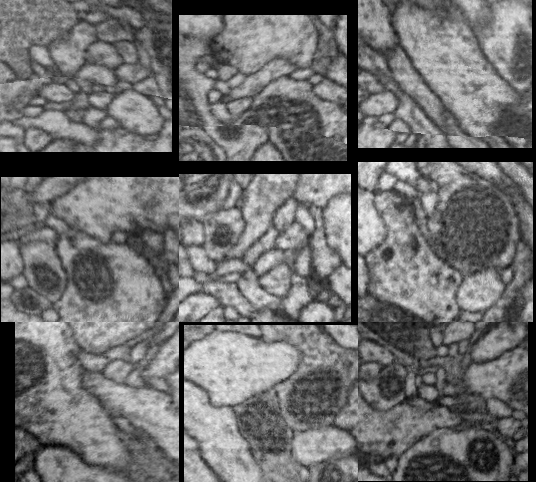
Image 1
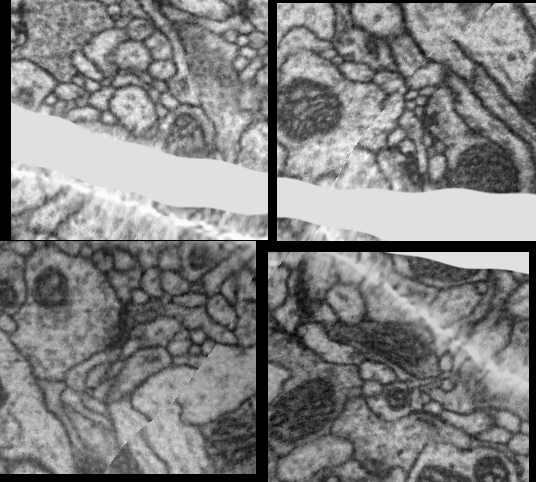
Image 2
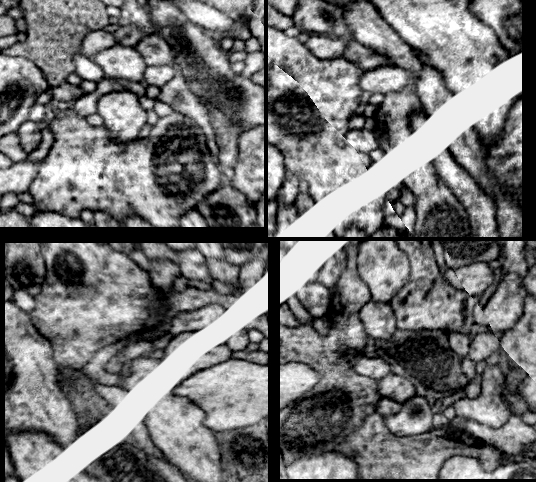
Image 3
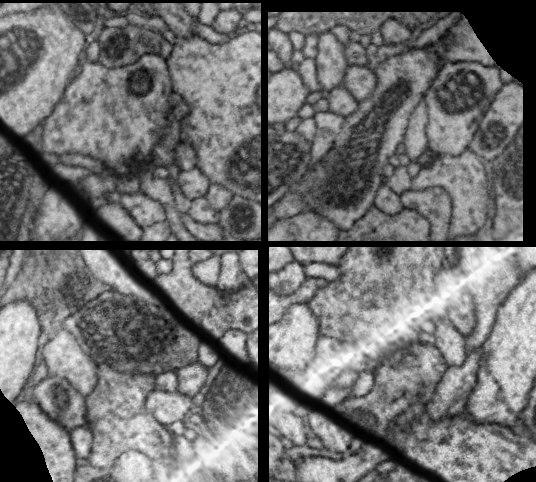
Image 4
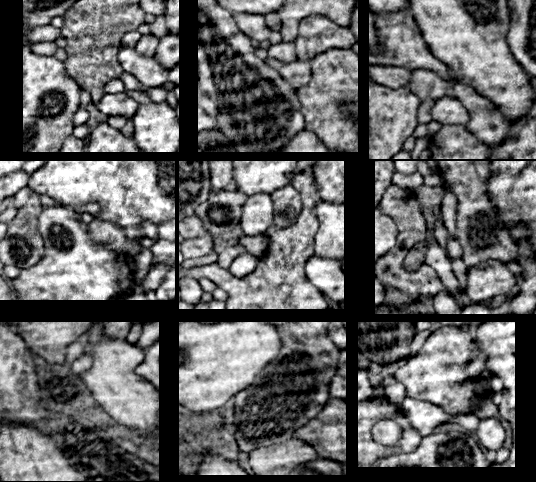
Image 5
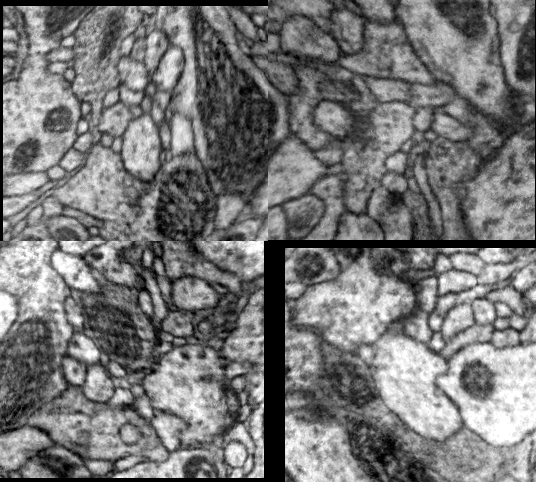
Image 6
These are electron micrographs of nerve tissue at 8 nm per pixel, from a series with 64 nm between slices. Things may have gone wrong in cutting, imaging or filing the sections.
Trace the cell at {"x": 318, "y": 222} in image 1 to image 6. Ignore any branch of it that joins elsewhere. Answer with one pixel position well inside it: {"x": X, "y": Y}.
{"x": 28, "y": 366}

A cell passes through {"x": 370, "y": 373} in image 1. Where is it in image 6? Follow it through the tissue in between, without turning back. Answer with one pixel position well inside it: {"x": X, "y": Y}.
{"x": 74, "y": 370}

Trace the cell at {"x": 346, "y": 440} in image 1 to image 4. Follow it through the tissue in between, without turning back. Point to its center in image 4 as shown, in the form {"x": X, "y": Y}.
{"x": 63, "y": 357}

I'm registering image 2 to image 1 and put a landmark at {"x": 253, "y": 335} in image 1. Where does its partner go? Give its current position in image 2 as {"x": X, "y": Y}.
{"x": 227, "y": 345}

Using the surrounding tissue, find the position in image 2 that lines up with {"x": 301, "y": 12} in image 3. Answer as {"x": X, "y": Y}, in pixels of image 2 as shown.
{"x": 341, "y": 35}

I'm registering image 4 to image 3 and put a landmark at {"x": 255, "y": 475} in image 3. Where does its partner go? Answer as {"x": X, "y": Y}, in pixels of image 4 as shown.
{"x": 53, "y": 305}

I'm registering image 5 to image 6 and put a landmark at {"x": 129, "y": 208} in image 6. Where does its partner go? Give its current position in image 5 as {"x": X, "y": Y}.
{"x": 123, "y": 182}

